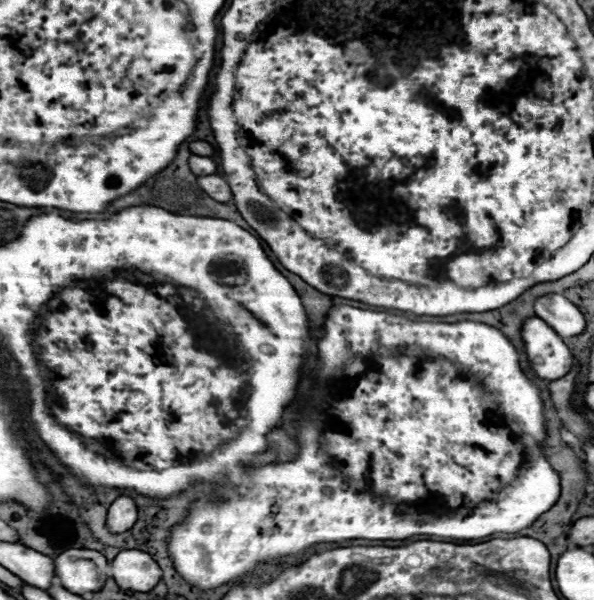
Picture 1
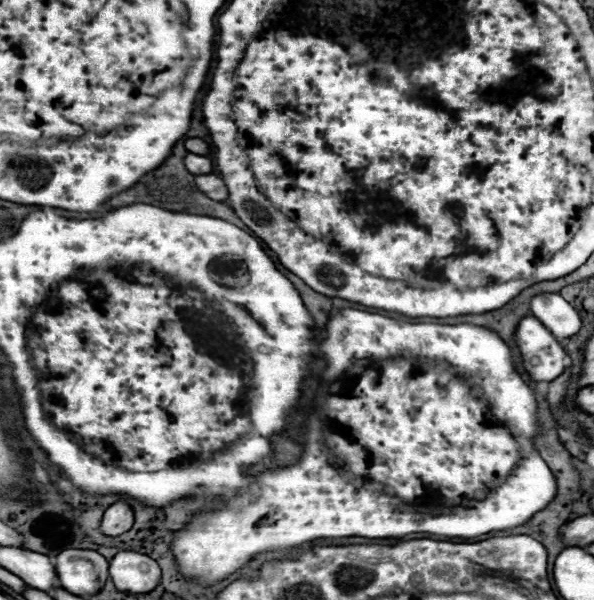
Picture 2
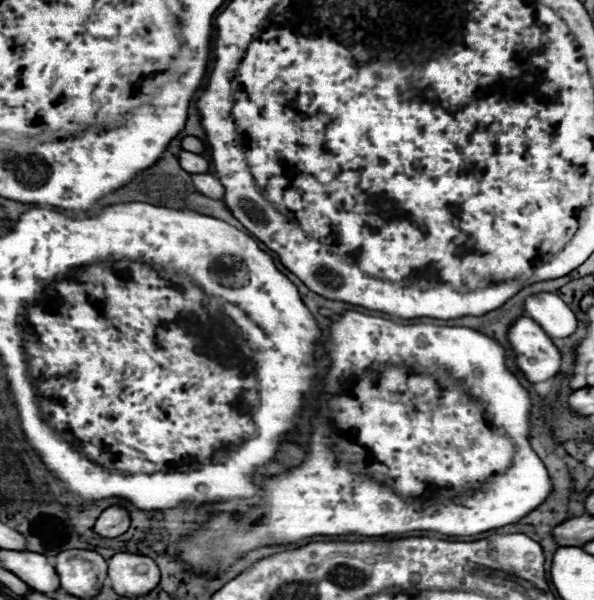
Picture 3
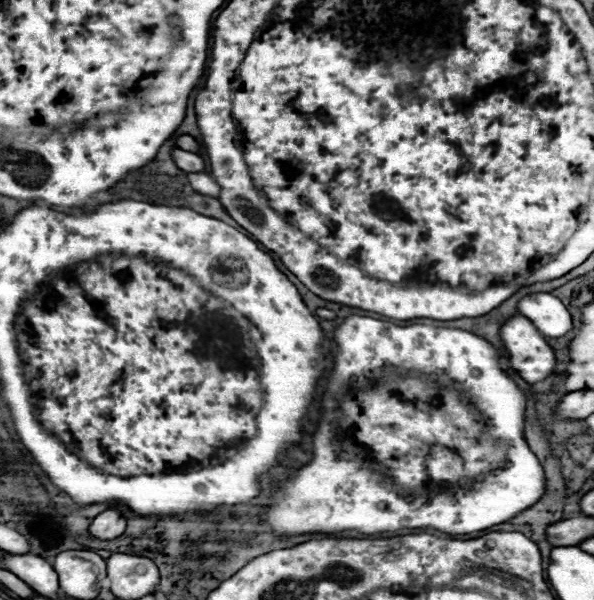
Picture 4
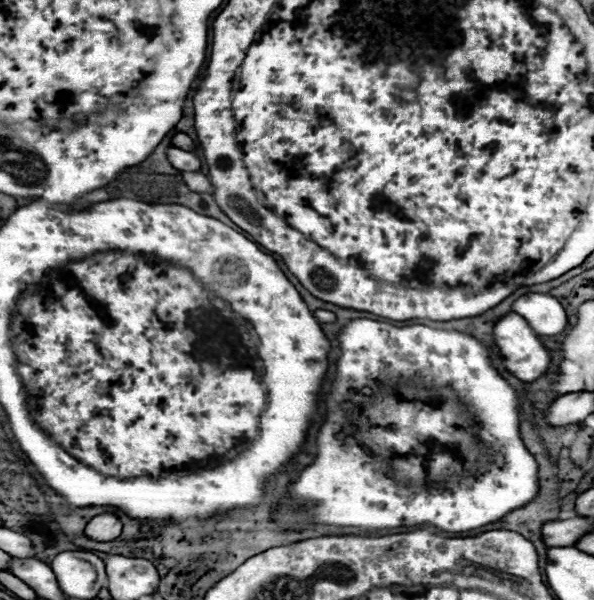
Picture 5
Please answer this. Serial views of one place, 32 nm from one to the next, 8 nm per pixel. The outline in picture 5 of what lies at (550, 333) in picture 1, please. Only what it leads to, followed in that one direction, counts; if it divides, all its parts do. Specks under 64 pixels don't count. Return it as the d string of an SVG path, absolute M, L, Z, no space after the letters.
M510 314L510 316L504 316L496 328L494 328L494 340L496 340L496 348L500 352L500 356L504 358L504 368L524 380L524 382L534 382L538 378L542 378L550 368L552 368L552 356L550 356L550 350L540 342L538 334L526 324L526 320L522 320L522 316L518 314Z

